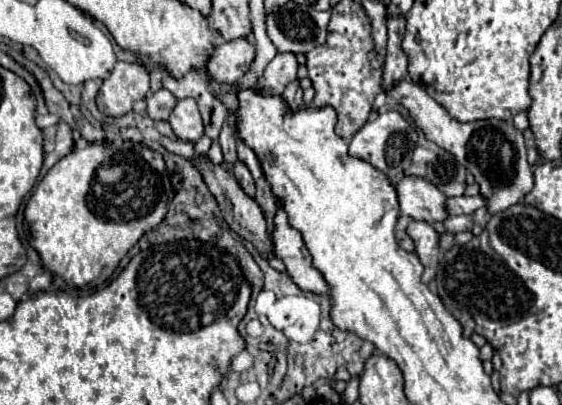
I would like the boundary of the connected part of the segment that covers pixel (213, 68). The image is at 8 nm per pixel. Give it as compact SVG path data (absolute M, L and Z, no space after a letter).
M246 37L218 43L208 61L208 73L216 83L236 83L244 77L256 57L256 47Z

